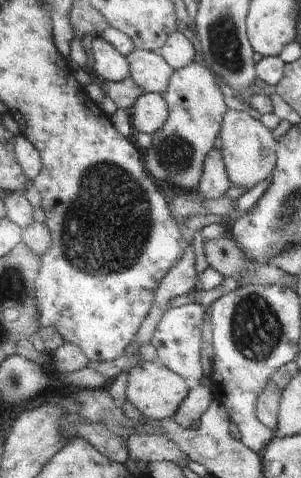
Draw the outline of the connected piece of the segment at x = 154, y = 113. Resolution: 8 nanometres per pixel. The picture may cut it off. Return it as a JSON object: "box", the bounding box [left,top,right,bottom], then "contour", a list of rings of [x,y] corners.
{"box":[129,92,169,135],"contour":[[[145,92],[137,98],[137,102],[129,111],[129,116],[134,132],[153,135],[167,124],[169,106],[163,95]]]}

